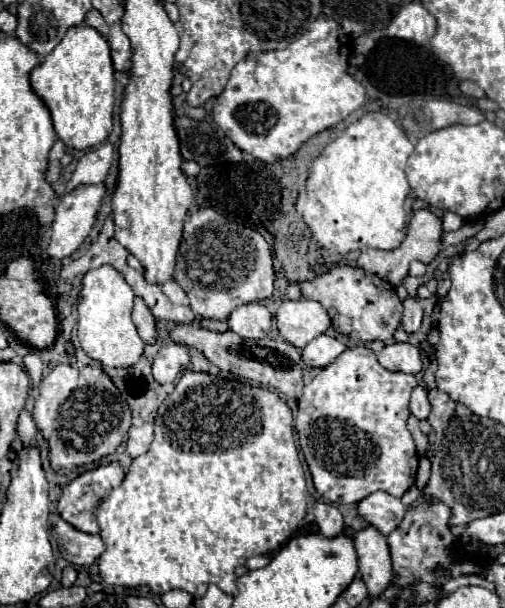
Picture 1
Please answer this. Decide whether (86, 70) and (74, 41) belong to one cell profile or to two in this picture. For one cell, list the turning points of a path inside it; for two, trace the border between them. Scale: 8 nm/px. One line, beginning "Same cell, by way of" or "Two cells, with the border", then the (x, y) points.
Same cell, by way of (74, 59)

